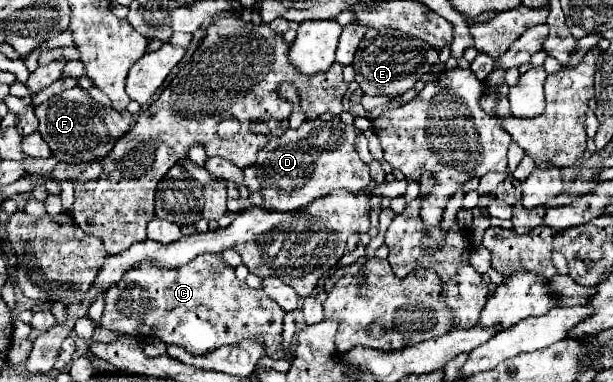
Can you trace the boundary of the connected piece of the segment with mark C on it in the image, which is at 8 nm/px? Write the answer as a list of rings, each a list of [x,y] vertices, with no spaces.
[[[198,254],[192,262],[180,268],[158,268],[152,262],[141,262],[131,268],[122,279],[108,288],[108,312],[102,314],[100,326],[106,330],[114,330],[120,334],[130,336],[156,336],[166,344],[176,344],[186,348],[190,354],[208,354],[218,346],[238,344],[244,338],[258,338],[268,346],[276,346],[276,350],[266,350],[272,358],[284,358],[282,352],[282,320],[284,310],[272,300],[262,294],[262,290],[254,290],[240,282],[234,274],[234,268],[222,262],[220,254]]]

